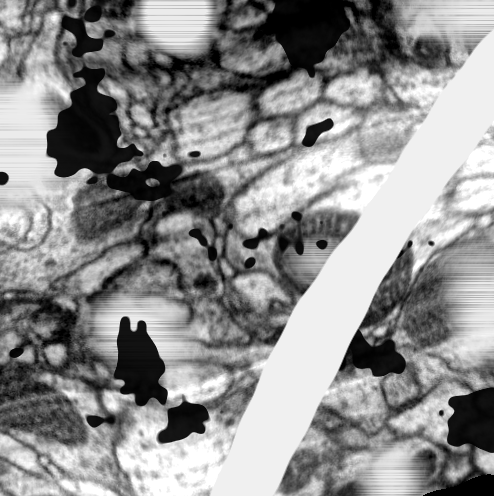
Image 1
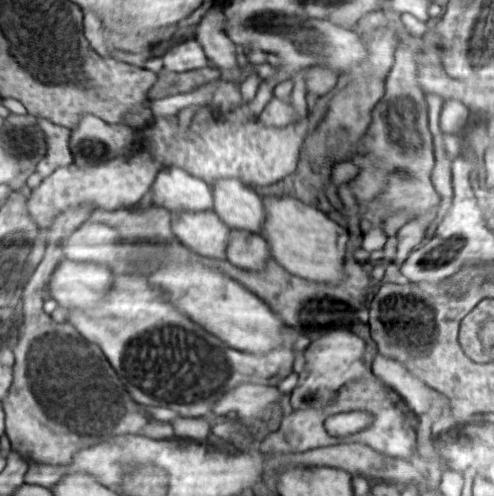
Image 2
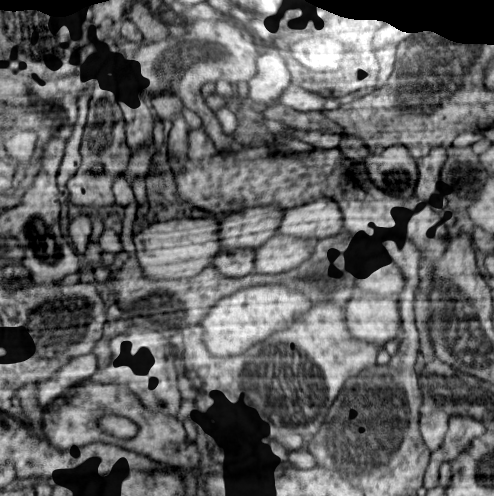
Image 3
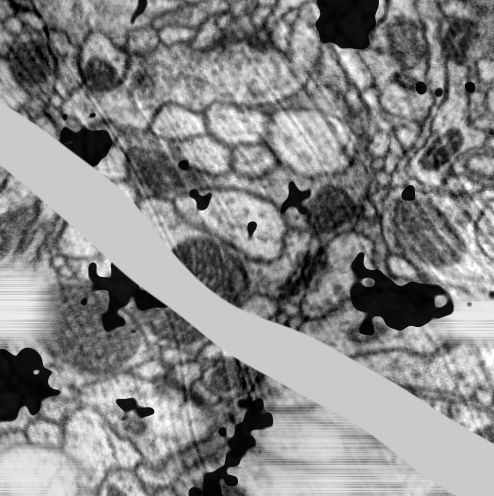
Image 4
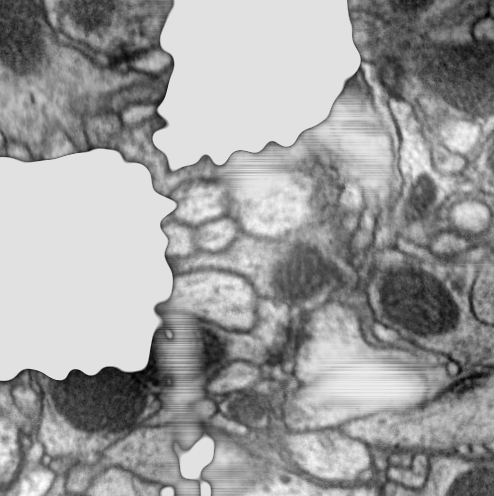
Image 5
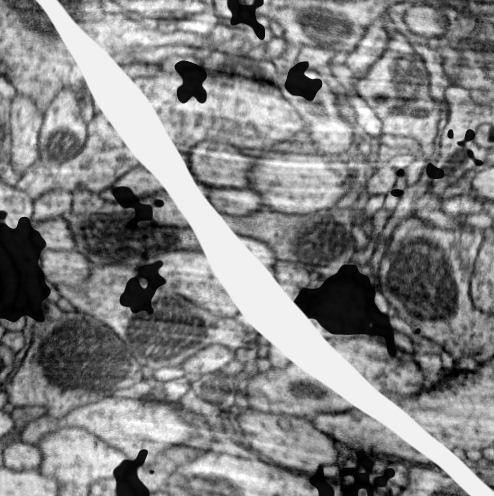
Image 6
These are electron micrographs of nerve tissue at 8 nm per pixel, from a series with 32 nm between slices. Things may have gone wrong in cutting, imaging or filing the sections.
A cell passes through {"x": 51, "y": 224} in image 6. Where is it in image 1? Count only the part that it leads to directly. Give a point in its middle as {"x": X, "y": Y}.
{"x": 481, "y": 161}

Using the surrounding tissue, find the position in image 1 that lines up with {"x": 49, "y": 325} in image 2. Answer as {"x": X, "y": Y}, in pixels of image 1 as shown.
{"x": 489, "y": 233}

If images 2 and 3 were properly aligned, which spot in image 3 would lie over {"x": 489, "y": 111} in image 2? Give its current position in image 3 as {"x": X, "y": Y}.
{"x": 33, "y": 100}

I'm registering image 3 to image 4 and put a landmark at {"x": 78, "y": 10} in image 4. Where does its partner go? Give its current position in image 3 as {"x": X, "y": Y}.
{"x": 419, "y": 127}

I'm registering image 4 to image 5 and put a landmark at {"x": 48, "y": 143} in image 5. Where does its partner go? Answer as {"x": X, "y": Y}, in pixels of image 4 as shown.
{"x": 87, "y": 35}

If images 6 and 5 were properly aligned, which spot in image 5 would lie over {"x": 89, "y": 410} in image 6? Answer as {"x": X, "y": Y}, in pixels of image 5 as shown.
{"x": 119, "y": 446}

